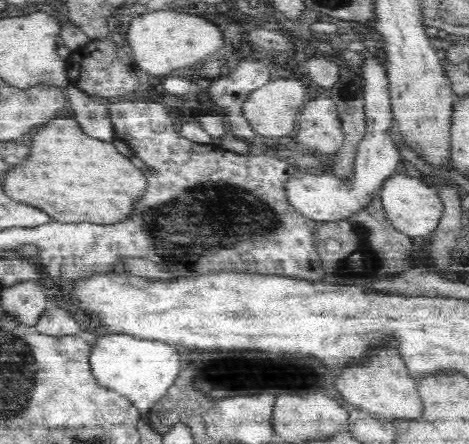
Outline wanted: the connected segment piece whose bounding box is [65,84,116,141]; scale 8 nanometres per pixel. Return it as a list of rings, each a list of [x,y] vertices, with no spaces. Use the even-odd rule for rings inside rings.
[[[72,84],[65,87],[65,91],[80,128],[94,138],[112,141],[116,134],[109,109],[112,102],[86,94]]]

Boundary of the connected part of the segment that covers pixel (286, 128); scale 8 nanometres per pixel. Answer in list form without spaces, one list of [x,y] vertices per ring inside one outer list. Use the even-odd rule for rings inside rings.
[[[278,73],[272,82],[250,93],[244,102],[243,113],[260,139],[294,135],[294,123],[312,92],[299,76],[280,76]]]

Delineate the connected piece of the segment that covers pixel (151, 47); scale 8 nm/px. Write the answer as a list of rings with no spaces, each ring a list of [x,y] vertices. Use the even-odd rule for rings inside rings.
[[[171,5],[162,10],[134,15],[125,35],[133,59],[146,73],[164,76],[172,74],[176,68],[188,68],[214,57],[216,50],[223,49],[226,38],[222,28],[209,18],[209,13],[183,5]]]

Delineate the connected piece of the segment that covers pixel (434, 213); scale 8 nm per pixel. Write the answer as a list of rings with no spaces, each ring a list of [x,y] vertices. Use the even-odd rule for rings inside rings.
[[[392,172],[382,180],[377,194],[382,201],[384,214],[392,226],[395,226],[400,232],[406,233],[413,240],[432,232],[440,220],[442,201],[438,199],[434,187],[430,186],[426,178]]]

